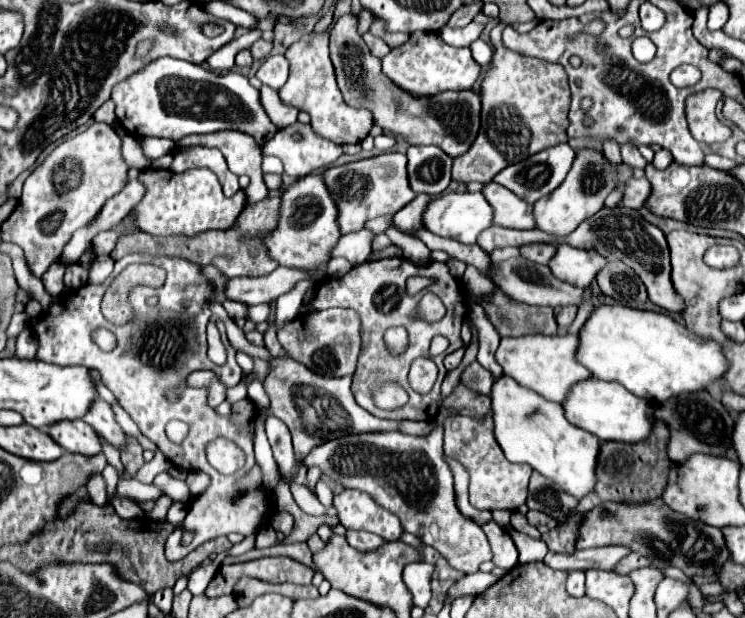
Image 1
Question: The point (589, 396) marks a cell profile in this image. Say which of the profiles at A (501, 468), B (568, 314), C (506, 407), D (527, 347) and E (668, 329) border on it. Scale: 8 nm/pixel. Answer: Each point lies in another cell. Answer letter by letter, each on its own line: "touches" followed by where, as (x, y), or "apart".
A: apart
B: apart
C: touches (576, 425)
D: touches (573, 386)
E: touches (624, 387)

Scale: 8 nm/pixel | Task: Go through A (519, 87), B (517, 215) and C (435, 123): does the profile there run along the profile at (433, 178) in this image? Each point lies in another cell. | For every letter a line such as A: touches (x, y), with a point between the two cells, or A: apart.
A: touches (451, 168)
B: apart
C: touches (434, 145)

